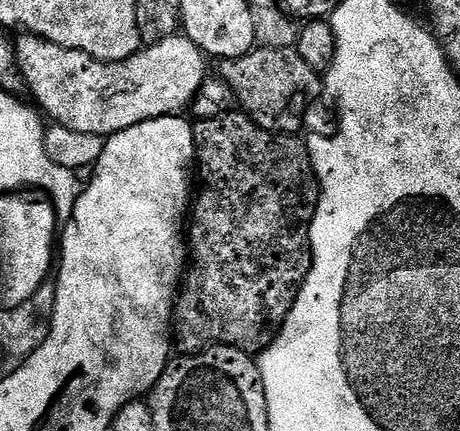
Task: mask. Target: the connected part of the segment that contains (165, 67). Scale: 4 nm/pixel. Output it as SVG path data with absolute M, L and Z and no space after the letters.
M24 33L21 36L16 39L16 56L20 72L24 74L27 92L31 92L36 98L35 106L53 124L79 133L98 133L111 137L119 131L125 131L151 119L180 115L183 107L185 110L191 104L192 98L200 91L206 78L204 52L183 33L141 46L140 50L120 63L103 63L101 59L95 59L81 51L71 51L62 45L54 45L37 35Z

